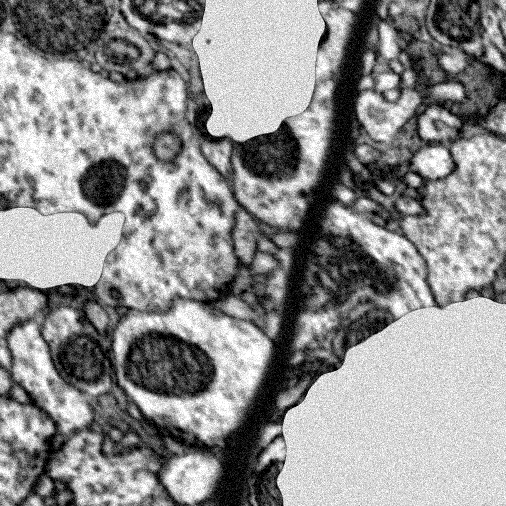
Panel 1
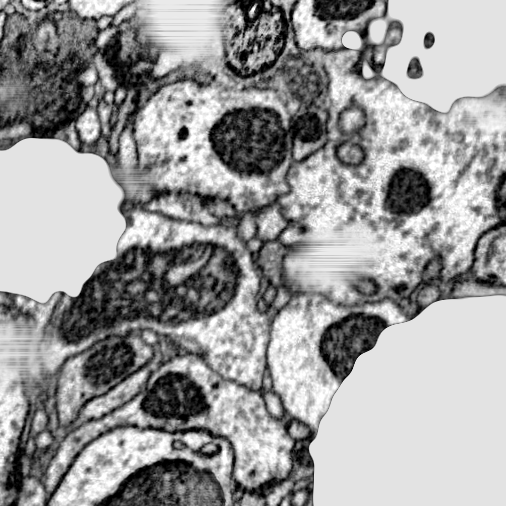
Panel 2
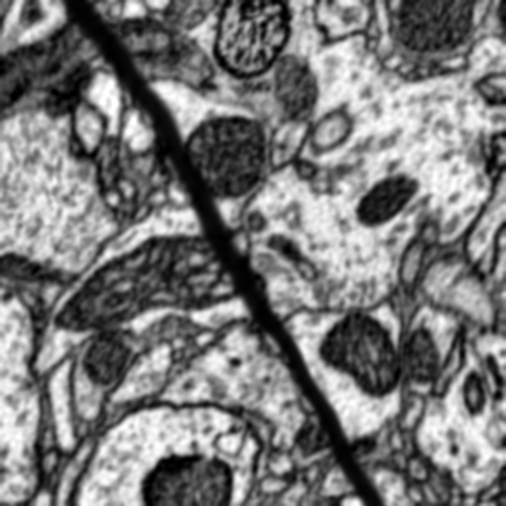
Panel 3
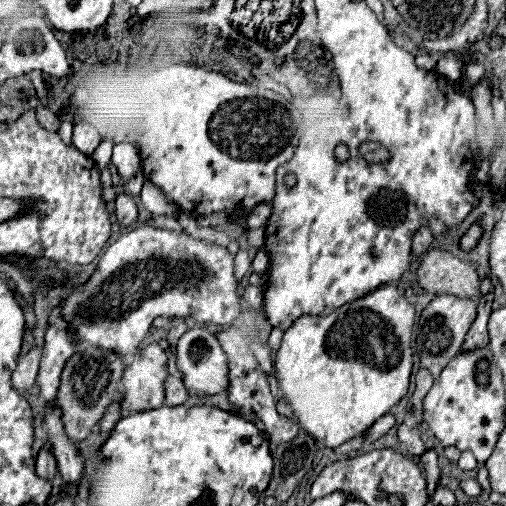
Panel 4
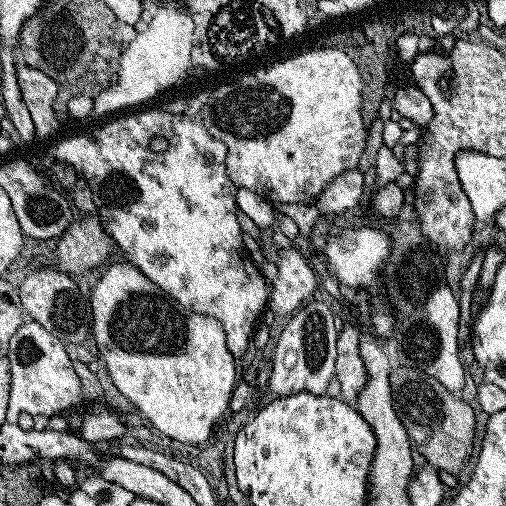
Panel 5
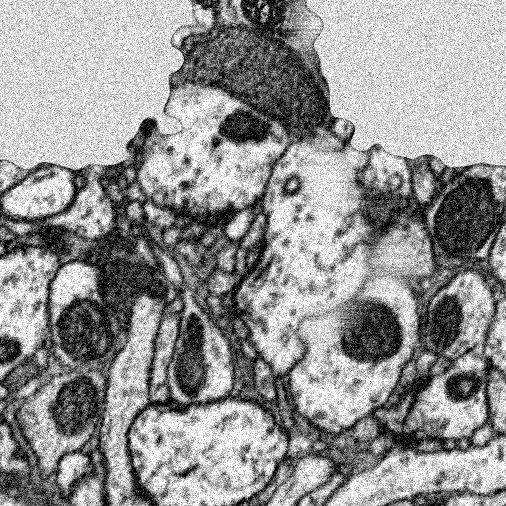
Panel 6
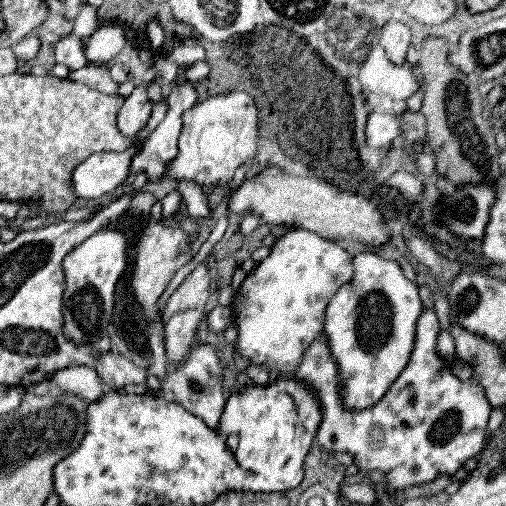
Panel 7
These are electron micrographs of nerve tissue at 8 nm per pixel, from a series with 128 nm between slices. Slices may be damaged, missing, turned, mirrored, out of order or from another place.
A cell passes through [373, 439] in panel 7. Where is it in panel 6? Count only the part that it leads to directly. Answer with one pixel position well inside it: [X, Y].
[451, 406]

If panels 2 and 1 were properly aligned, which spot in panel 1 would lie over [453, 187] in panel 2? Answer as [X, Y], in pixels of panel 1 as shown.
[62, 184]

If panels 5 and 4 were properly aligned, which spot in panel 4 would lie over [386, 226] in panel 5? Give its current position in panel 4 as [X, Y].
[127, 239]

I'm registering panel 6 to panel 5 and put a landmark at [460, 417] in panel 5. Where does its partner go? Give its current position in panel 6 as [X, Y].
[48, 405]

